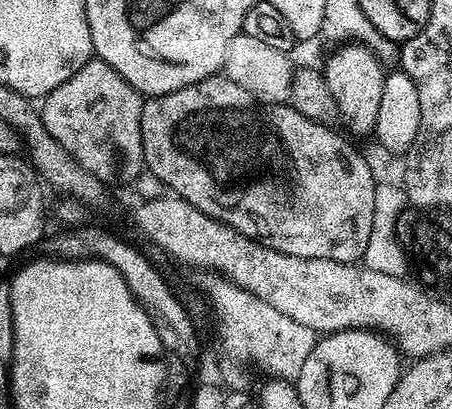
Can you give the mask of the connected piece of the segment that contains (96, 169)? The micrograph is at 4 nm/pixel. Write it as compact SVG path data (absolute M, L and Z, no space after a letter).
M92 58L77 70L77 74L73 74L73 78L61 82L57 90L42 97L41 111L49 134L53 134L53 138L57 138L57 142L61 142L61 146L65 146L65 150L85 166L85 170L114 186L118 180L134 182L144 171L141 146L143 101L139 91L129 86L113 66Z

